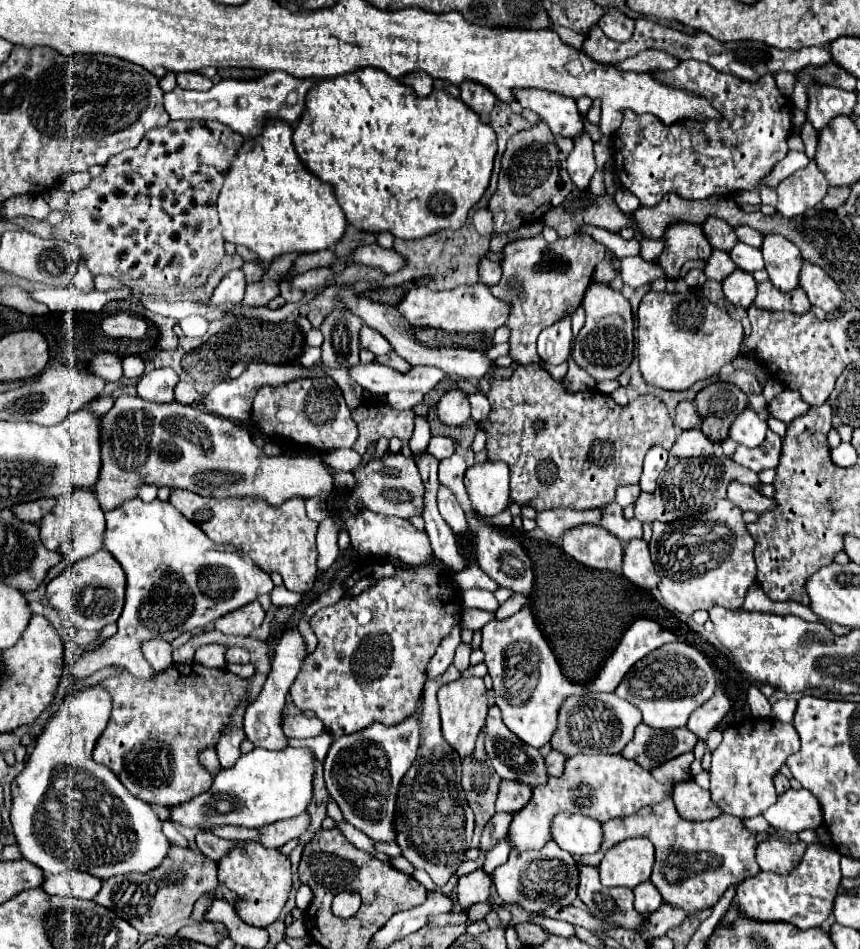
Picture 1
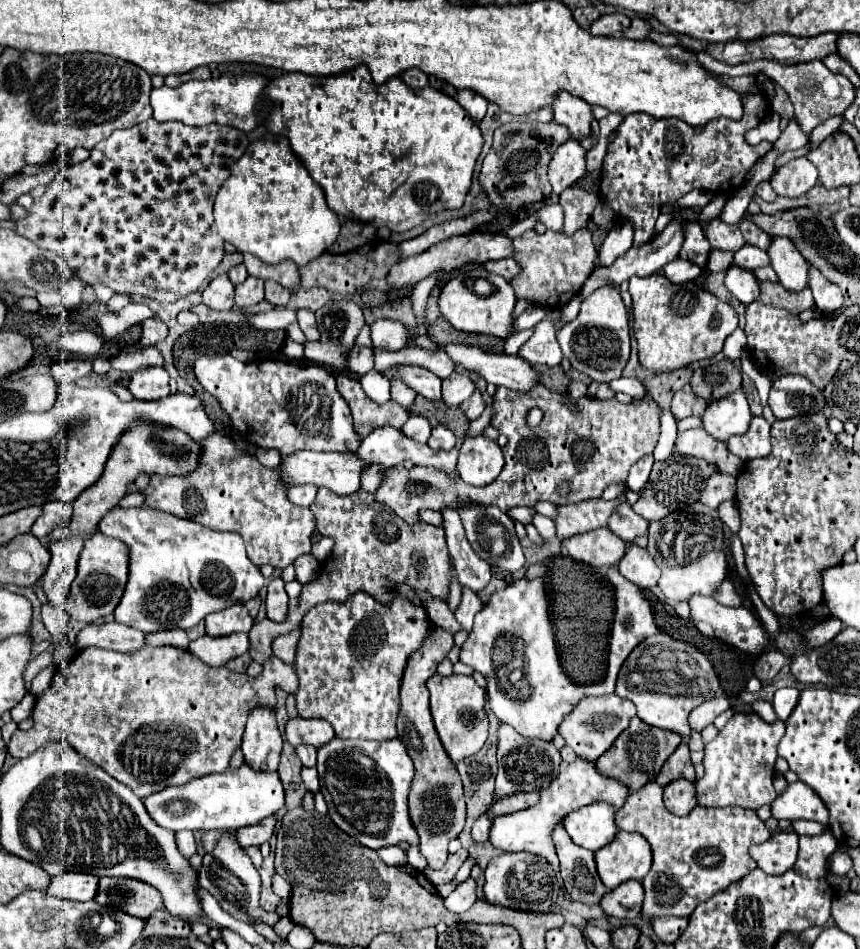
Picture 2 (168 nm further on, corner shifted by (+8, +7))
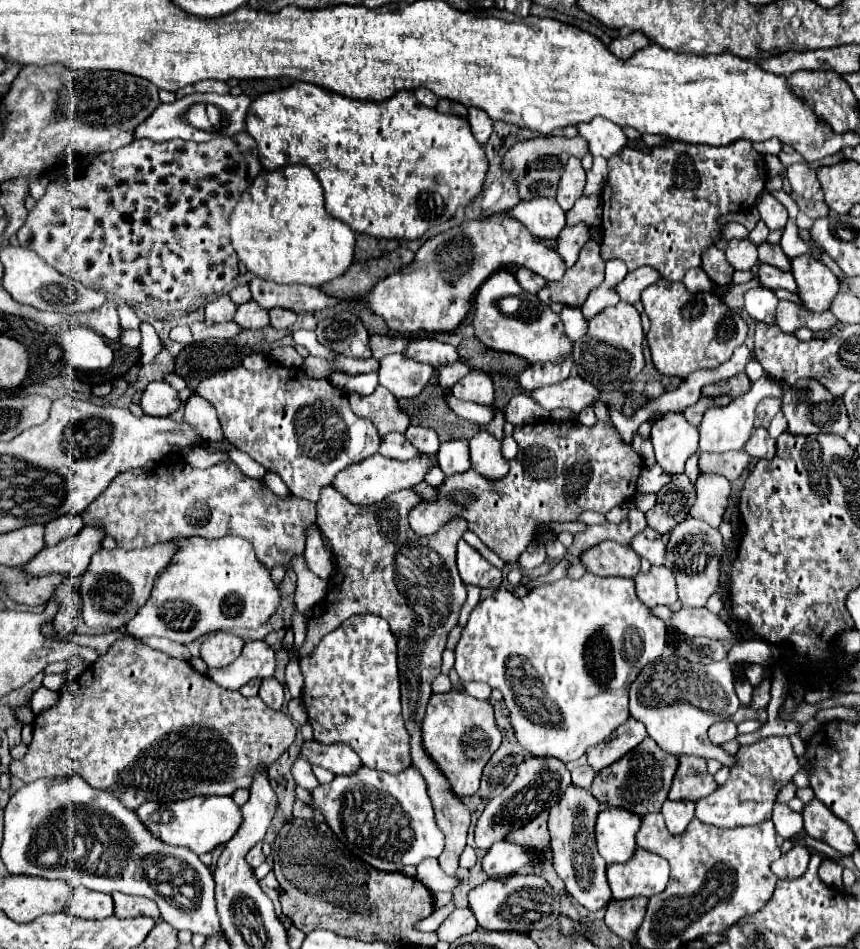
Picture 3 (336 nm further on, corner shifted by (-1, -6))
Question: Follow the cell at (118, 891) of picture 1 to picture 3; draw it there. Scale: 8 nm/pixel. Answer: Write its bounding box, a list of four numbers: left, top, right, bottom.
[114,893,160,921]

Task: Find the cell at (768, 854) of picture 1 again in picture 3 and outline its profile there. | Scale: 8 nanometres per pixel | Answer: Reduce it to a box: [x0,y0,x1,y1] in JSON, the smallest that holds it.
[772,845,810,879]

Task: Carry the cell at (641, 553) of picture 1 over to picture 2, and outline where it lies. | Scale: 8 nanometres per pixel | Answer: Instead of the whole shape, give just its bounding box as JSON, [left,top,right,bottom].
[619,546,661,590]

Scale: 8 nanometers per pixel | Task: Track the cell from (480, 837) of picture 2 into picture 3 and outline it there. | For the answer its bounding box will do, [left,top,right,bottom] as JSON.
[476,757,572,851]

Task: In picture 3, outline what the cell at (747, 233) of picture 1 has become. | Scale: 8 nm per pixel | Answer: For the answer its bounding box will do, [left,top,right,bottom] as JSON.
[758,241,790,271]

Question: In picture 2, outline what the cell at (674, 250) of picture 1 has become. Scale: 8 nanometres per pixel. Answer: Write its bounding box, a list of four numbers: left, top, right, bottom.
[679,222,711,268]

